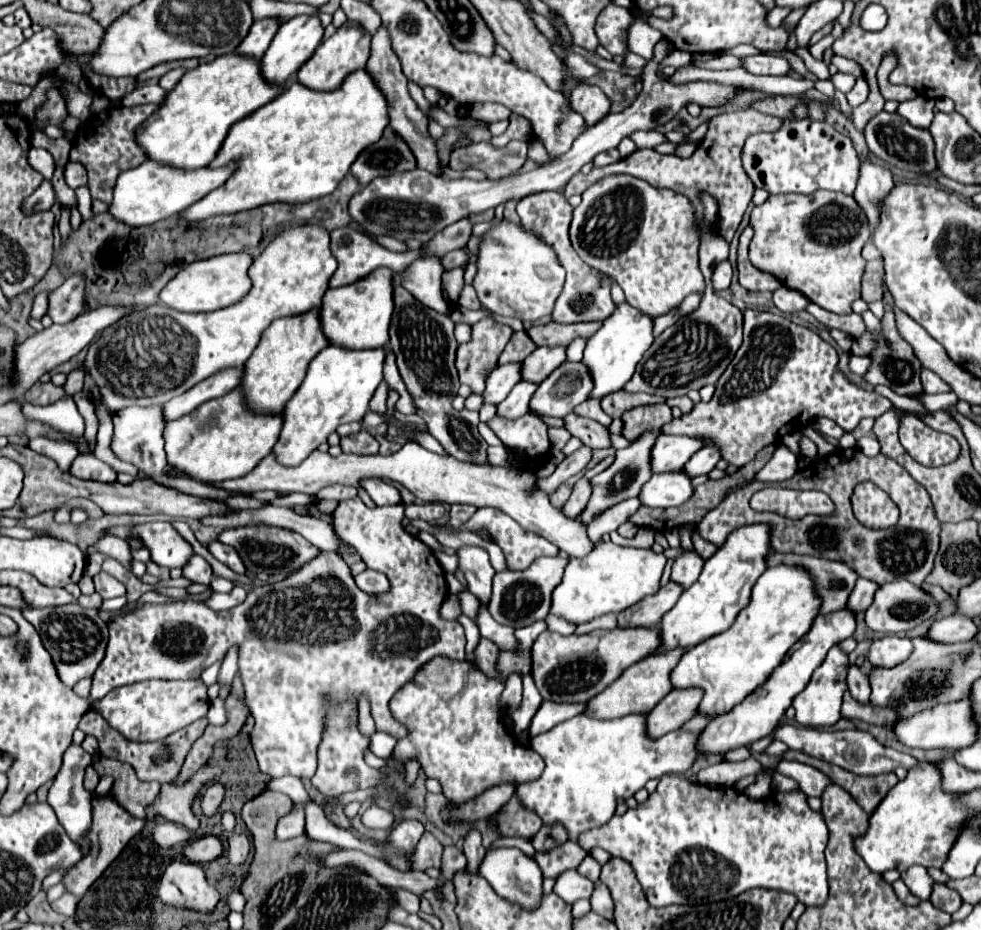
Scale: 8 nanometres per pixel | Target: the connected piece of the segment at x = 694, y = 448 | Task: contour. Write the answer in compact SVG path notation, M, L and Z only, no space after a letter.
M660 436L652 448L652 470L658 472L672 472L684 468L684 464L706 446L704 438L690 438L690 436Z

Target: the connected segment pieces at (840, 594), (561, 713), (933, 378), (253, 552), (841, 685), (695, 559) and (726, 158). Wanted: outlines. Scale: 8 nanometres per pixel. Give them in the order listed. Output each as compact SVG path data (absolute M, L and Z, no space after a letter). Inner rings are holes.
M770 554L768 566L778 564L790 564L790 566L804 566L812 572L816 580L818 596L822 596L822 608L820 614L836 612L846 608L846 600L858 580L858 574L848 568L842 562L826 560L826 558L814 558L814 556L798 556L798 554Z
M542 702L536 716L530 722L528 736L538 736L542 732L548 732L550 728L558 726L560 722L574 718L578 714L586 712L586 704L554 704L554 702Z
M922 368L922 386L924 386L926 394L938 394L938 392L950 392L952 390L940 376L936 376L934 372L930 372L926 368Z
M244 526L244 528L230 528L224 530L218 540L222 544L232 546L238 556L242 558L246 570L250 574L260 572L290 572L294 568L304 566L312 558L318 556L318 548L308 544L300 534L290 532L286 528L274 528L274 526Z
M832 646L822 666L812 674L808 686L794 698L792 706L796 710L796 722L812 728L826 728L840 720L842 694L846 690L846 672L848 672L848 656L840 650L840 646Z
M670 548L670 550L666 550L666 556L674 560L670 580L678 582L684 588L688 588L690 584L694 584L694 580L698 580L700 572L704 568L704 560L698 556L696 550Z
M756 110L720 114L720 116L716 116L708 122L708 132L690 158L682 160L678 156L658 154L656 150L636 150L628 158L618 160L616 164L610 164L610 166L604 166L604 168L594 168L590 174L582 174L582 172L574 174L564 188L564 196L582 194L588 186L596 184L604 176L630 174L634 178L646 180L654 188L670 188L678 194L684 194L690 200L690 204L694 206L694 216L698 220L698 230L702 234L704 220L702 220L700 194L706 192L706 194L714 196L714 200L718 204L718 234L722 238L726 238L728 242L732 242L732 238L734 238L734 234L736 234L736 230L742 222L742 216L744 216L744 212L750 204L752 192L754 192L754 186L750 184L750 178L746 176L746 172L742 168L742 144L752 134L776 132L780 126L782 126L780 118L770 116L770 114L762 114L762 112L756 112Z

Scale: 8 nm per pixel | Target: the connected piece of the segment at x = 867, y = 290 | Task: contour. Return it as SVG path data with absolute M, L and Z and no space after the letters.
M878 258L874 262L868 262L866 266L864 280L862 280L862 300L868 304L882 300L884 296L882 288L884 288L884 264L882 258Z

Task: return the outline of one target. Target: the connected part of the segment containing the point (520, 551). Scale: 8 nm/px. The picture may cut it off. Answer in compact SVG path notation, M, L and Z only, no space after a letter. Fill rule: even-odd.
M478 508L476 514L466 524L462 524L458 530L460 532L474 532L474 534L486 530L490 534L490 538L494 540L494 544L498 544L502 548L508 570L526 570L540 556L558 556L558 548L554 544L550 544L546 538L542 538L534 532L526 532L510 516L500 516L498 508Z

